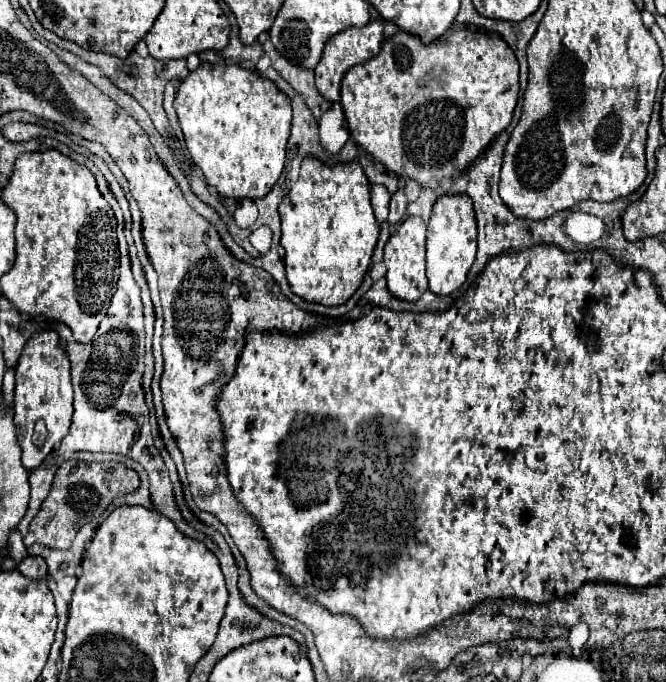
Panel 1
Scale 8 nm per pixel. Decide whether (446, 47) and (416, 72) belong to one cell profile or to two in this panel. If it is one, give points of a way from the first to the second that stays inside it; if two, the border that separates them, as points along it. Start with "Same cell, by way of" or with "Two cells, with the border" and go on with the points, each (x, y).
Same cell, by way of (432, 60)

